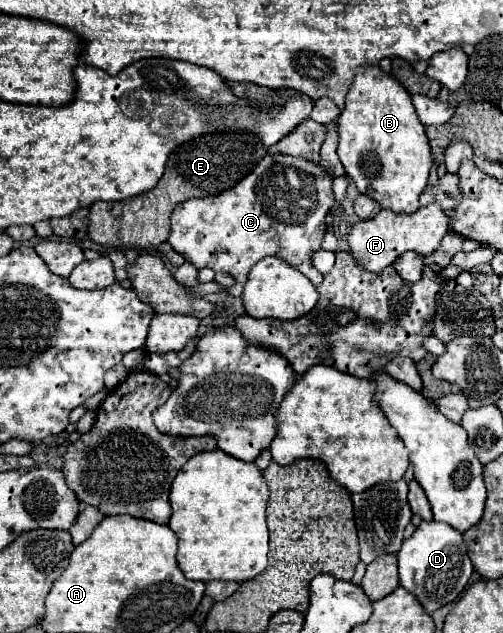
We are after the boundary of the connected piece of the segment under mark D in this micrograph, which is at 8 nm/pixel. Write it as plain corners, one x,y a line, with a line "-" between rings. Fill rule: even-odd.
422,521
416,527
414,535
406,539
398,551
398,571
400,585
414,593
428,613
434,613
436,609
454,603
464,593
472,575
472,561
468,557
460,531
448,523

